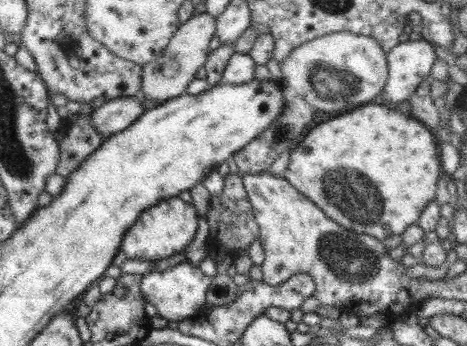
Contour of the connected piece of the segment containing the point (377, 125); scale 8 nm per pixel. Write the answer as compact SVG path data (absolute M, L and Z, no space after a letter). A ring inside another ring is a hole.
M372 103L315 126L290 155L283 178L297 192L343 228L380 241L391 234L401 235L408 226L417 223L425 206L435 199L442 172L439 144L423 124L413 117L407 118L392 106Z

